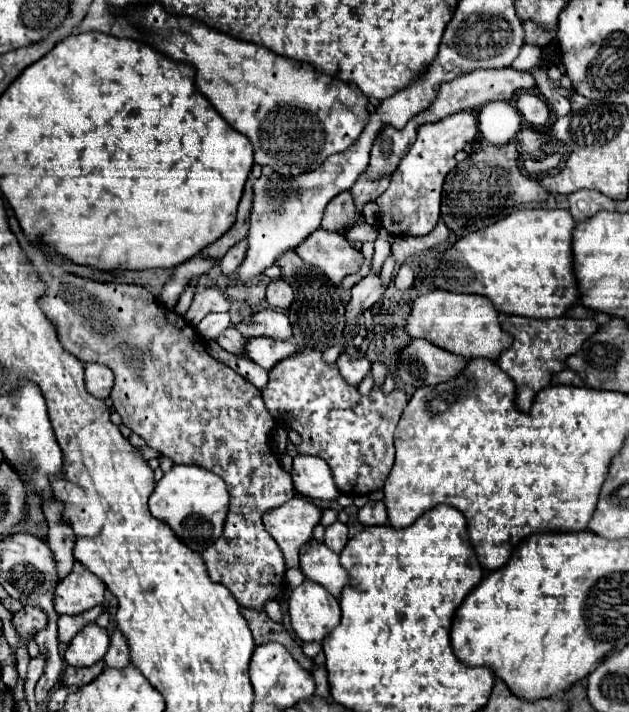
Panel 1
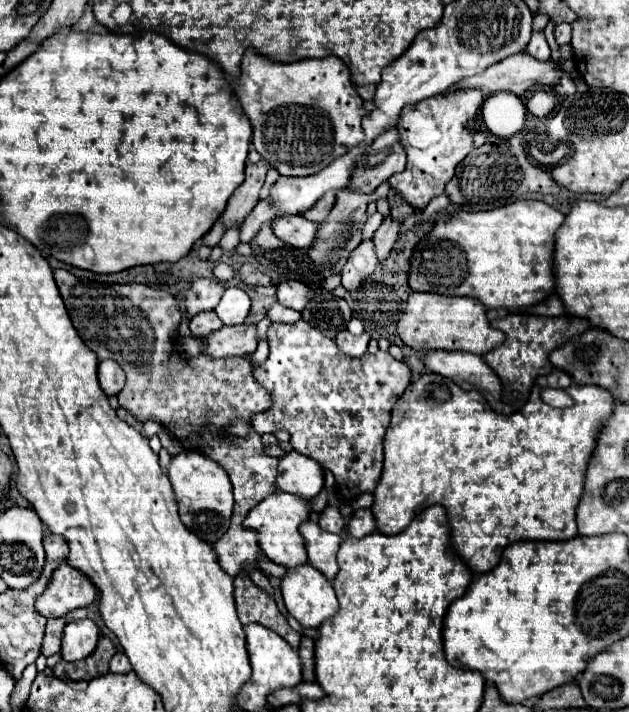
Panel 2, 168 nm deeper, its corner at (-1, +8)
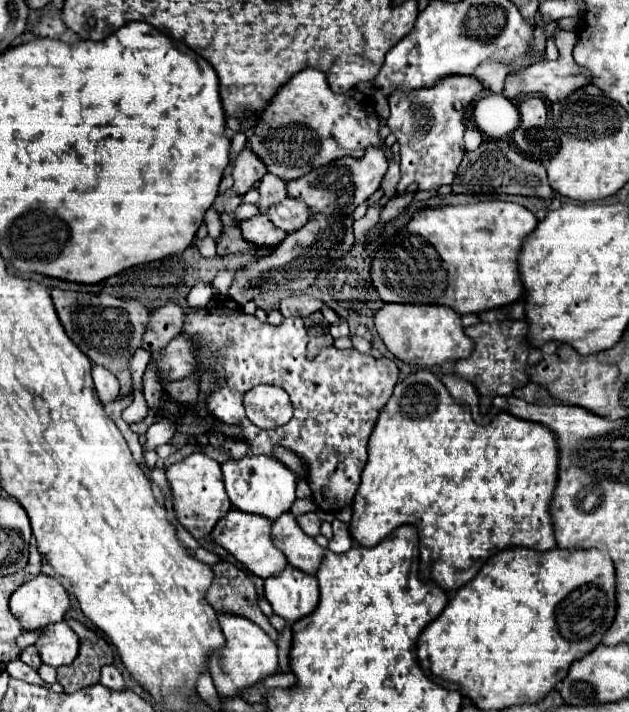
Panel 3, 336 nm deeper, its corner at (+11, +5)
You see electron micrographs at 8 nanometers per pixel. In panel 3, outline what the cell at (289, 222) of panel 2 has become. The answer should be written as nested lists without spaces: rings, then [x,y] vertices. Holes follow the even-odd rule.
[[[258,214],[254,218],[244,220],[240,224],[240,228],[242,228],[244,238],[258,246],[278,246],[286,238],[286,232],[272,226],[272,222],[266,214]]]

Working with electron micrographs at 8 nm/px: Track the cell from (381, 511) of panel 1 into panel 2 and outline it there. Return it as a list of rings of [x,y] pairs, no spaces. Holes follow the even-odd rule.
[[[358,509],[352,515],[352,519],[348,521],[346,531],[350,537],[356,537],[356,539],[362,539],[362,537],[370,535],[372,531],[376,531],[376,521],[374,521],[372,511],[370,509]]]

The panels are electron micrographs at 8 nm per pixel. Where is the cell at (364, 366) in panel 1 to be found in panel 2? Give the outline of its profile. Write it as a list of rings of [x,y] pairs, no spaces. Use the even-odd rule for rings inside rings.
[[[340,331],[336,335],[336,343],[340,347],[340,351],[344,351],[346,355],[350,357],[358,357],[358,355],[364,355],[366,353],[366,347],[368,347],[368,341],[370,341],[370,335],[368,333],[362,333],[362,335],[352,335],[350,331]]]

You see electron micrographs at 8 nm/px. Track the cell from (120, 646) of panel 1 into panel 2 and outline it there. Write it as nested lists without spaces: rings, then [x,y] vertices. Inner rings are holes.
[[[118,651],[118,653],[112,657],[112,661],[110,661],[110,671],[112,671],[112,673],[128,673],[128,671],[132,671],[128,657]]]

